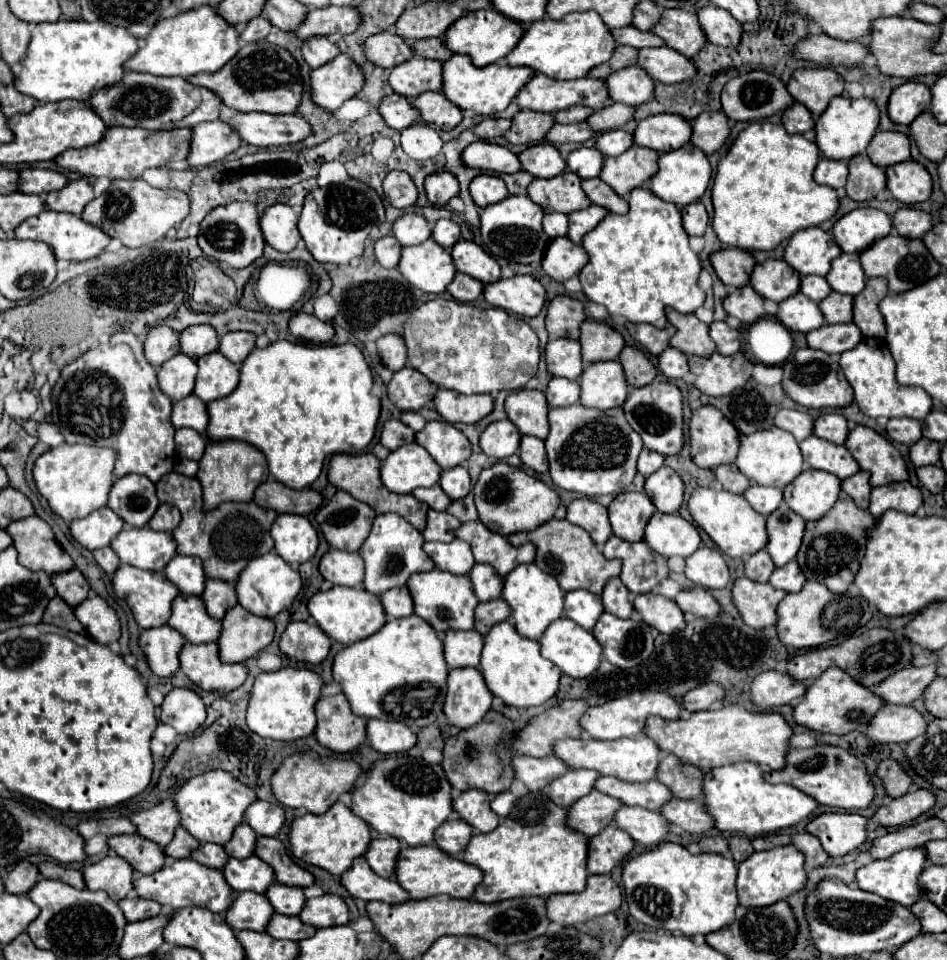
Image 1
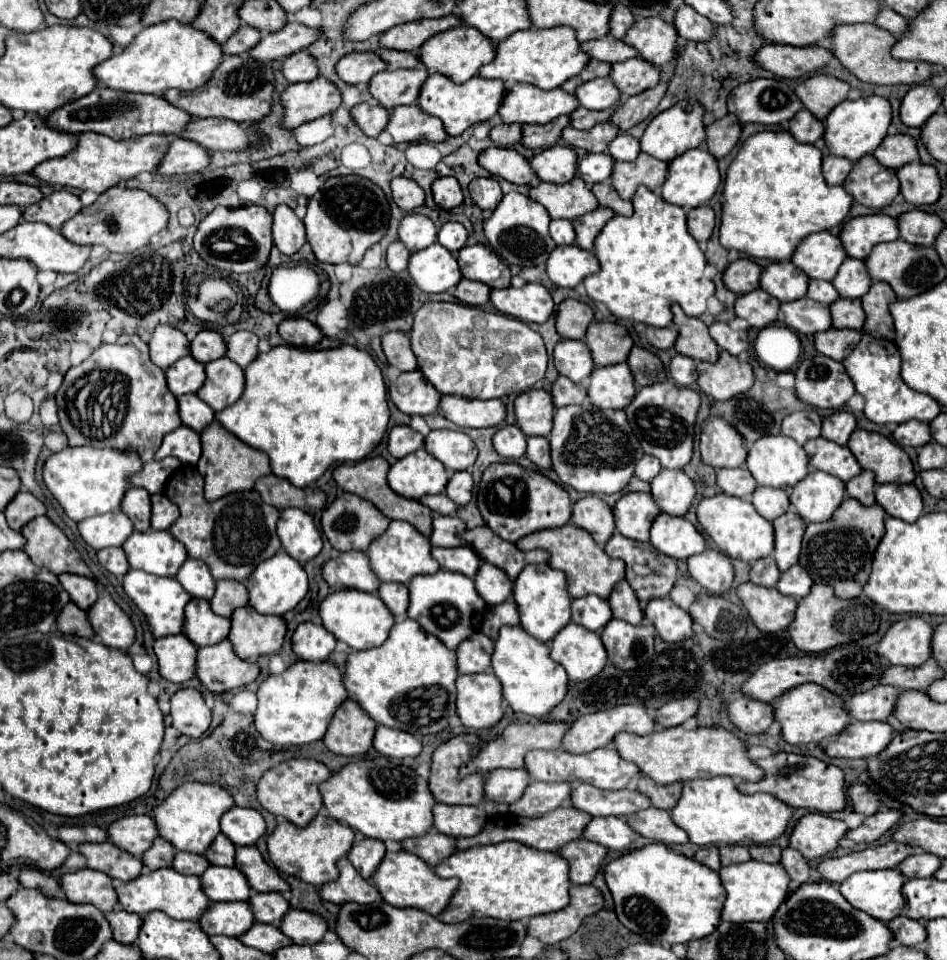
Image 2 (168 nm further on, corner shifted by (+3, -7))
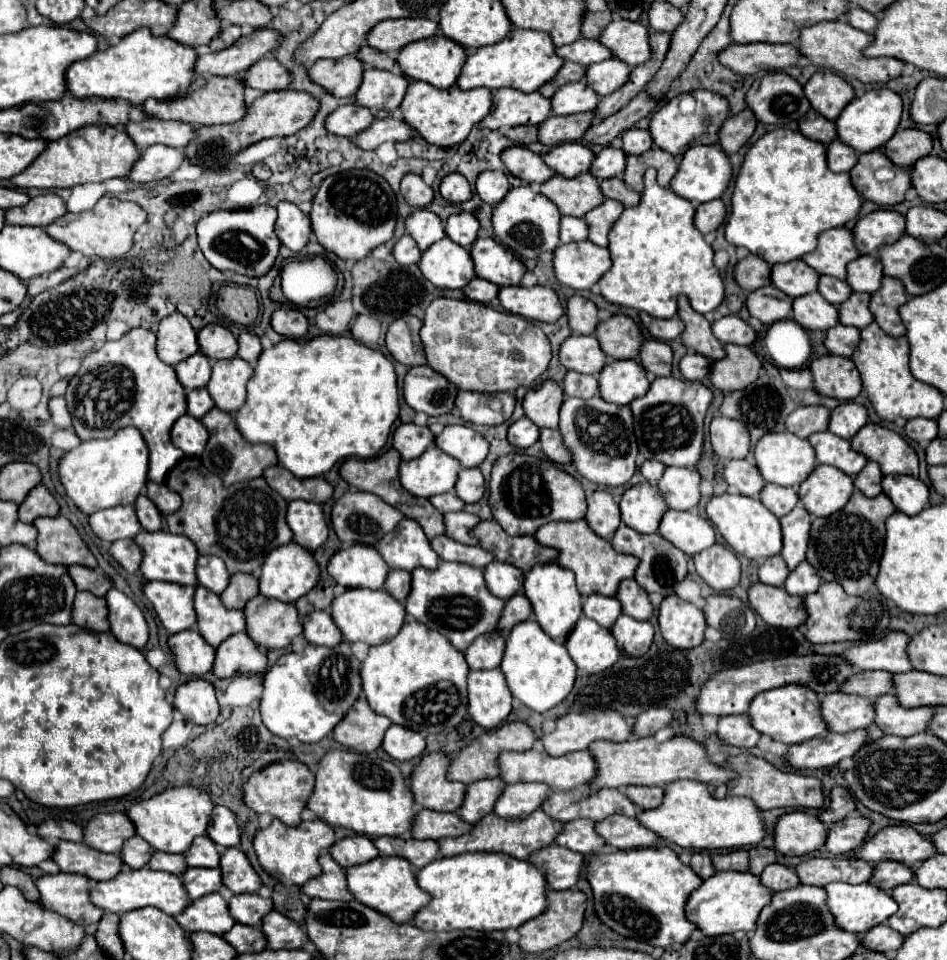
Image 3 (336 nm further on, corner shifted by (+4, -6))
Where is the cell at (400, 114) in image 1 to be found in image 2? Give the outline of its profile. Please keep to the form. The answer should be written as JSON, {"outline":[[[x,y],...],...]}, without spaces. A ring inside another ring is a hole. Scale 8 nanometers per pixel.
{"outline":[[[361,103],[361,105],[353,107],[351,115],[357,121],[357,125],[361,127],[361,131],[369,137],[377,137],[383,131],[385,123],[389,123],[389,111],[381,105]]]}

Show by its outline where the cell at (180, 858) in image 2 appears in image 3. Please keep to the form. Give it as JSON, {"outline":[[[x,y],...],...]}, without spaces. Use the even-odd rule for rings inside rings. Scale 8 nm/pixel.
{"outline":[[[154,852],[148,866],[152,870],[164,870],[164,872],[170,872],[170,874],[176,874],[180,876],[186,868],[184,868],[184,856],[182,854],[160,854],[160,852]]]}

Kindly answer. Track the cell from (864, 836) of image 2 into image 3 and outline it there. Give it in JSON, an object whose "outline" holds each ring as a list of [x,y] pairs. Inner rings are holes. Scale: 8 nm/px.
{"outline":[[[856,814],[850,818],[844,818],[840,822],[834,822],[828,828],[828,836],[826,836],[824,846],[830,854],[836,854],[836,856],[848,854],[864,842],[868,828],[870,828],[870,820],[856,816]]]}

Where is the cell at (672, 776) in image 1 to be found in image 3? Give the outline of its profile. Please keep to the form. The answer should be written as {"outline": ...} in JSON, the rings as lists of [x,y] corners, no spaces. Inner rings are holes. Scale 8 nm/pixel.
{"outline":[[[628,786],[626,788],[626,796],[640,806],[642,810],[648,808],[656,808],[660,806],[662,798],[664,798],[664,788],[648,788],[648,786]]]}

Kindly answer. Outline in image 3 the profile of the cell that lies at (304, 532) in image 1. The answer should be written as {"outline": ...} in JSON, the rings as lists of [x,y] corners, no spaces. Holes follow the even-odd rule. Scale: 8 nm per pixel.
{"outline":[[[306,500],[290,502],[286,520],[294,532],[294,542],[300,542],[300,546],[308,550],[316,550],[328,538],[330,528],[326,524],[324,512],[314,502],[306,502]]]}

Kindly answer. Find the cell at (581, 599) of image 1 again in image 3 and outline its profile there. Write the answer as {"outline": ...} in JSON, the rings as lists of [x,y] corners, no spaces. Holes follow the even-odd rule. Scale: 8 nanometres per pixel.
{"outline":[[[592,594],[584,598],[584,616],[596,620],[604,628],[610,628],[620,614],[622,614],[622,606],[616,598],[602,594]]]}

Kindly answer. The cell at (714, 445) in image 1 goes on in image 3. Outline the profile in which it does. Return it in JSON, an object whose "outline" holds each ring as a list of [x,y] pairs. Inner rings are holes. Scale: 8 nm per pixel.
{"outline":[[[718,416],[710,424],[710,440],[714,452],[724,460],[746,458],[750,452],[750,436],[746,426],[738,420]]]}

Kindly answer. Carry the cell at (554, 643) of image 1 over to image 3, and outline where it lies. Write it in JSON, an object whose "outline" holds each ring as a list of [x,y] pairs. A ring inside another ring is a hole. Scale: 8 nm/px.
{"outline":[[[582,616],[566,640],[566,648],[580,670],[598,674],[612,668],[620,658],[620,648],[608,628]]]}

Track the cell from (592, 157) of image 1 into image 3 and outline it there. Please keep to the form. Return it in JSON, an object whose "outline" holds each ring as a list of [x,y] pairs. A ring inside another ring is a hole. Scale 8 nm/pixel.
{"outline":[[[606,146],[592,162],[590,174],[596,176],[598,180],[606,180],[606,178],[614,178],[614,176],[624,174],[624,166],[626,166],[626,152],[622,148]]]}

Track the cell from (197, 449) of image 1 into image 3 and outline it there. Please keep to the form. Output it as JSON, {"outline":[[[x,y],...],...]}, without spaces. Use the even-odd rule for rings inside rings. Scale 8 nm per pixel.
{"outline":[[[184,414],[176,420],[172,428],[172,442],[186,454],[186,456],[200,456],[208,442],[208,430],[204,428],[202,420]]]}

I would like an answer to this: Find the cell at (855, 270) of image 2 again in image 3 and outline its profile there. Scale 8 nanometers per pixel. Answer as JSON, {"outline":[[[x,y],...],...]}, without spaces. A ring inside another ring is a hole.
{"outline":[[[868,254],[848,264],[846,282],[852,286],[854,292],[874,294],[880,288],[882,276],[884,274],[882,274],[880,258],[876,254]]]}

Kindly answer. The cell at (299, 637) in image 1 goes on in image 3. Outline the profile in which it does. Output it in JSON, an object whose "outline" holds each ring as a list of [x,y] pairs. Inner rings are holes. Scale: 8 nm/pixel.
{"outline":[[[314,610],[304,620],[304,638],[318,646],[336,646],[342,642],[342,632],[334,624],[330,612]]]}

